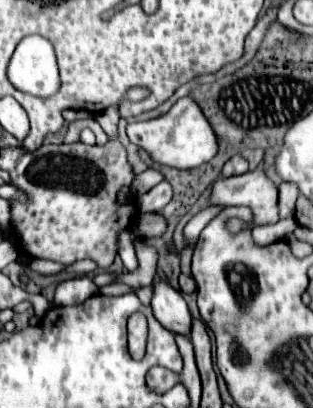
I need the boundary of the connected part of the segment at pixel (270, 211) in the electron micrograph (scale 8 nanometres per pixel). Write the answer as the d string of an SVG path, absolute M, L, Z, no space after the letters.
M264 163L254 171L238 177L222 177L212 189L214 205L246 205L254 211L256 225L280 221L278 215L278 187L264 173Z

